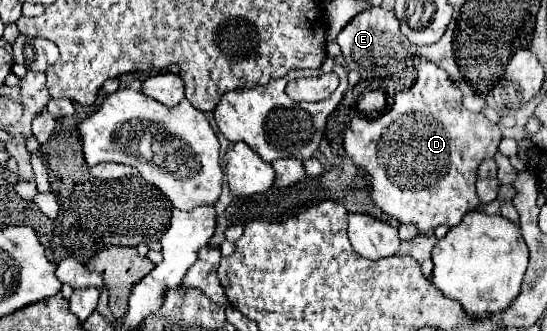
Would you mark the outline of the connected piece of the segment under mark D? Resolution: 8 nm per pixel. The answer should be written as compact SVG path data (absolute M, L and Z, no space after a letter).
M415 56L413 64L417 70L417 80L413 82L413 86L399 92L393 106L385 114L379 114L377 118L351 118L349 130L345 130L343 144L347 156L371 180L371 198L385 214L397 218L401 224L415 224L419 232L435 230L441 224L453 228L469 210L475 210L481 204L475 192L477 168L485 158L493 158L493 154L497 152L501 130L483 114L475 114L463 108L463 94L443 68L423 56Z

